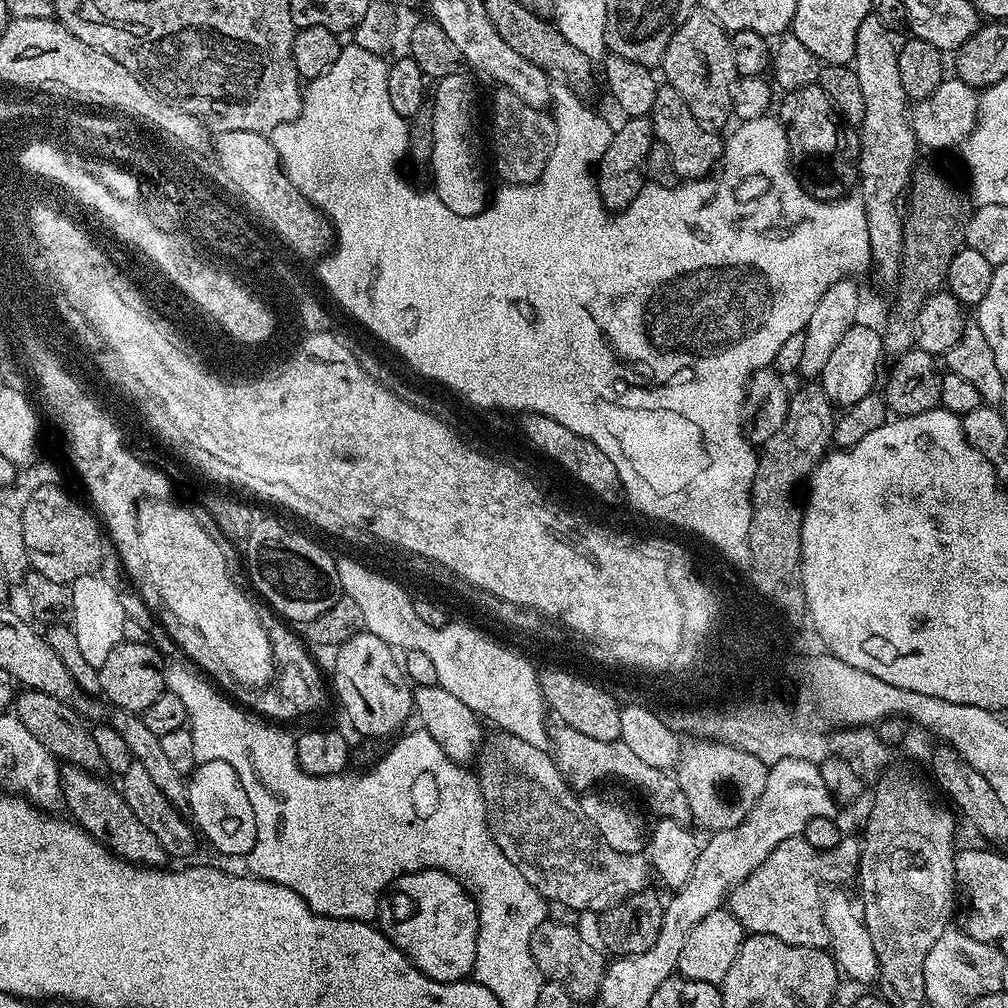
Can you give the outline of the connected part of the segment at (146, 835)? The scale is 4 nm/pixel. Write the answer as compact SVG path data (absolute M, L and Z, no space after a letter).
M64 766L60 769L61 790L64 793L63 807L67 815L80 827L86 829L100 844L105 844L115 856L137 866L160 866L166 860L166 853L162 850L162 842L138 822L138 814L130 810L124 800L123 791L111 788L95 772L87 772L84 768Z

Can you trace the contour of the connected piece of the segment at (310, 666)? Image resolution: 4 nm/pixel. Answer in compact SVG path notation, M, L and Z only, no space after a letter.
M279 615L273 618L272 644L276 644L276 656L280 656L280 663L276 665L275 670L274 687L271 690L241 691L239 703L248 710L257 708L261 712L257 713L264 718L268 718L268 715L308 716L311 712L326 707L328 696L330 700L330 688L326 683L325 673L323 676L319 666L312 661L312 656L308 653L309 645L299 636L300 641L287 627L291 628Z

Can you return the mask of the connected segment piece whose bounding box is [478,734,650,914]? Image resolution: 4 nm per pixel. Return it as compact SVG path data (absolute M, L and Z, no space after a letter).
M508 734L503 739L500 748L483 749L478 779L488 807L488 829L492 831L494 842L502 854L506 854L506 858L518 866L522 878L535 884L545 901L573 907L581 914L606 912L615 904L645 891L649 887L649 861L634 852L614 850L604 841L596 825L586 818L581 797L569 788L555 759L545 749L530 746L530 742L522 742L522 738L517 736Z

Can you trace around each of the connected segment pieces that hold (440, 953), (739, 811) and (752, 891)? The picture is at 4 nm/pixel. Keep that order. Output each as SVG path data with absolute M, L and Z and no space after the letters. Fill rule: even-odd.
M423 868L420 872L409 872L396 879L386 898L381 899L378 927L393 946L408 955L410 962L422 975L447 984L471 977L480 929L480 913L471 894L449 872L442 872L439 868Z
M696 742L692 752L685 751L678 761L678 779L688 796L691 815L702 827L712 832L734 828L748 817L752 808L766 790L769 767L752 754L736 749L734 745L719 742ZM729 784L736 788L736 797L720 796L720 787Z
M803 835L794 838L786 838L750 874L741 884L736 885L728 894L726 907L731 912L732 917L744 927L745 933L757 936L773 936L790 946L802 946L803 948L823 948L829 947L829 937L827 934L826 922L823 921L822 887L824 886L844 886L848 879L857 875L860 867L861 841L852 836L845 835L837 848L832 848L829 852L819 852L810 842L806 842Z

